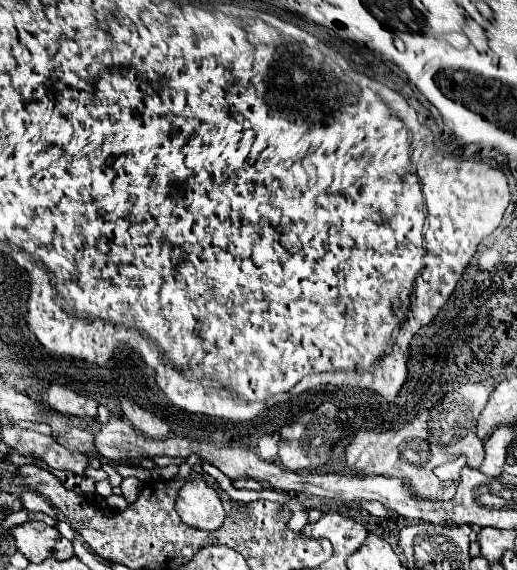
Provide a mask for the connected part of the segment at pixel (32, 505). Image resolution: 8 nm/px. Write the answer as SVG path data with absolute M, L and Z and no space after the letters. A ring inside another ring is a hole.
M24 491L22 493L22 505L28 511L42 511L42 513L46 513L46 515L50 515L50 517L54 517L58 521L58 515L56 515L54 507L46 501L46 497L42 497L42 495L34 493L34 491Z

